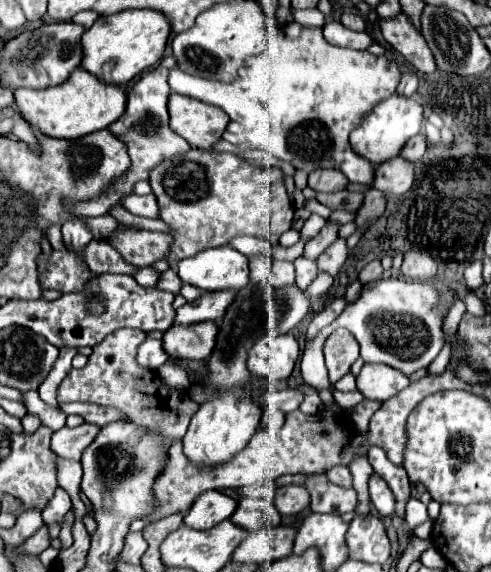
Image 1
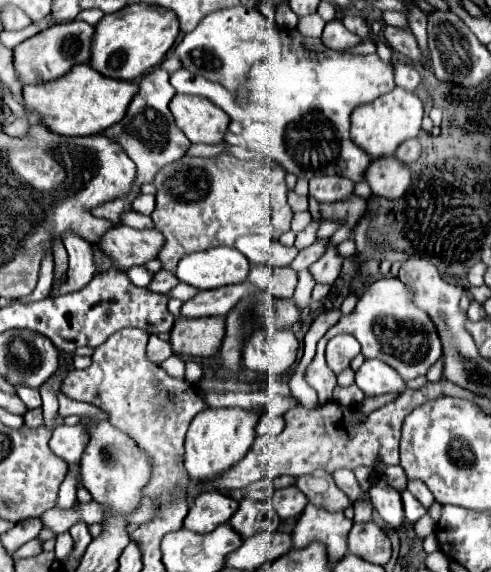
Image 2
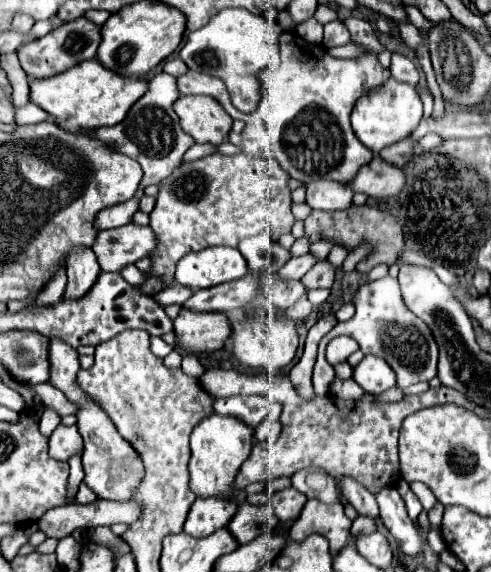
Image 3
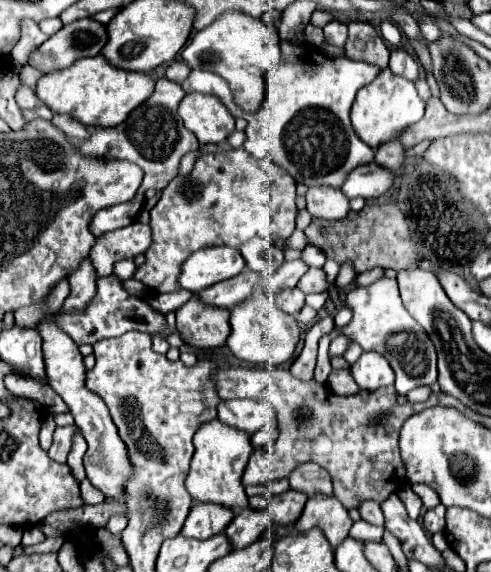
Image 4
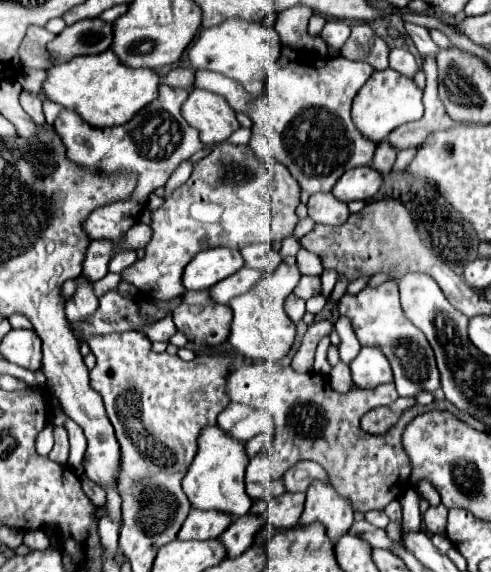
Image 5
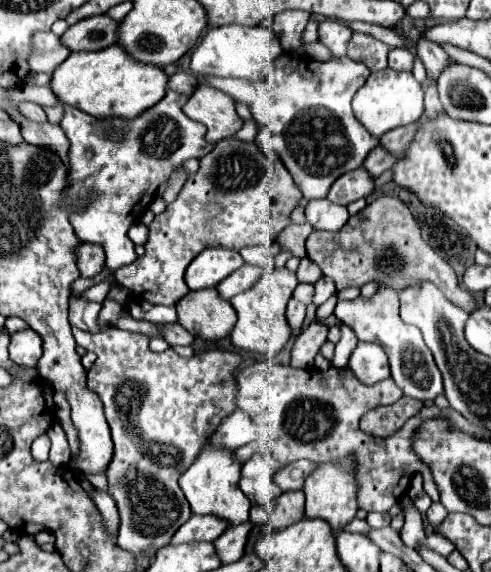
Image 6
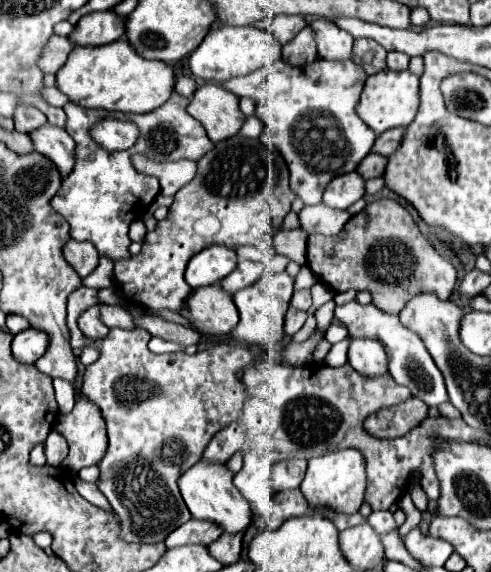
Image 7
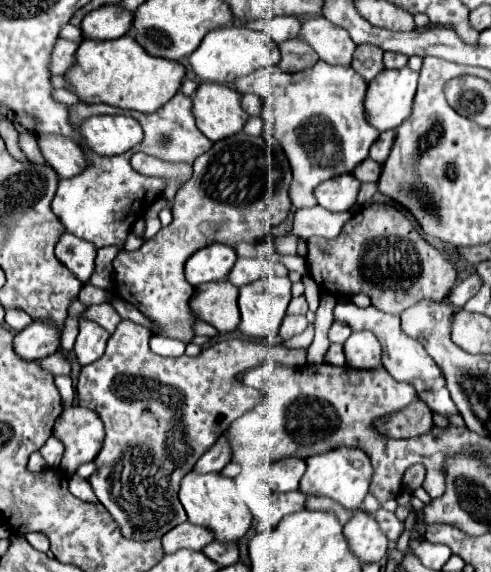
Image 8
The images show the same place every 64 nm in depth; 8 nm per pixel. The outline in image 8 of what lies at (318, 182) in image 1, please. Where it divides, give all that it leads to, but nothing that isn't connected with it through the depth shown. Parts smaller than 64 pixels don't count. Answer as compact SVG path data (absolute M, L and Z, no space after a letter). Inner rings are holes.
M320 206L300 208L294 214L292 234L304 240L308 240L310 236L336 238L348 218L352 218L350 212L328 212L326 208L320 208Z

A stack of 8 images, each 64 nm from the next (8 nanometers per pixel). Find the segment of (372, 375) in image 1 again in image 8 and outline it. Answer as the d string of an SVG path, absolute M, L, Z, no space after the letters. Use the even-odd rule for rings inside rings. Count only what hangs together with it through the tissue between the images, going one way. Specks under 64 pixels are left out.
M352 332L344 342L346 364L356 370L372 370L382 366L382 348L374 334L370 332Z

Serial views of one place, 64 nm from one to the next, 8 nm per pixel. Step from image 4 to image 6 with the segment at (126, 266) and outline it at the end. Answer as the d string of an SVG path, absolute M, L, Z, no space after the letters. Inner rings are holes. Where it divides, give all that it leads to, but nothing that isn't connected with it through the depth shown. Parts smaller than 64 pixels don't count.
M168 90L158 104L144 110L134 120L96 120L74 106L64 106L60 128L64 128L64 134L70 140L68 194L72 198L82 198L88 192L94 192L94 200L82 212L72 214L70 222L80 240L104 246L106 266L110 272L116 272L136 260L132 240L126 232L132 222L140 220L140 212L150 206L158 186L188 158L202 158L212 150L212 146L204 140L206 128L192 122L182 112L186 100L188 98L184 94ZM110 130L124 132L124 138L120 142L112 142L106 136Z

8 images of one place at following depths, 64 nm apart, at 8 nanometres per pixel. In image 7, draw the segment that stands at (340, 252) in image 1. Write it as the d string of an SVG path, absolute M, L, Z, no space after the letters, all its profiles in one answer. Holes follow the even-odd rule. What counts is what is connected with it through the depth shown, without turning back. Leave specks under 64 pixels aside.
M296 290L290 302L294 308L298 310L308 310L312 306L312 298L310 298L310 290Z

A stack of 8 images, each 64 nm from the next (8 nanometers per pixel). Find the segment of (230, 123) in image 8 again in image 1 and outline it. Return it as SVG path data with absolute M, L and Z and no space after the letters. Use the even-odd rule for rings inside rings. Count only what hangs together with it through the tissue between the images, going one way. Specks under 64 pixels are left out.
M180 94L168 98L170 128L182 136L192 148L210 150L228 126L228 116L220 108L212 108L204 102L190 100Z

